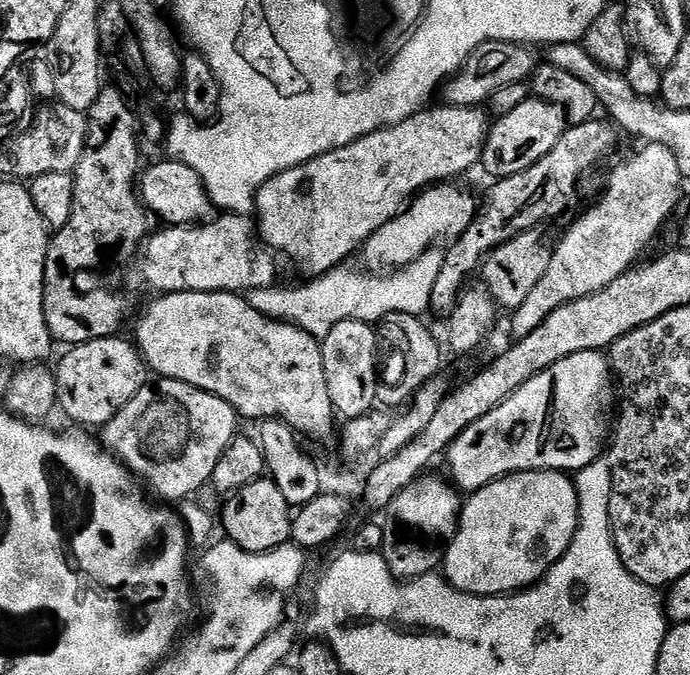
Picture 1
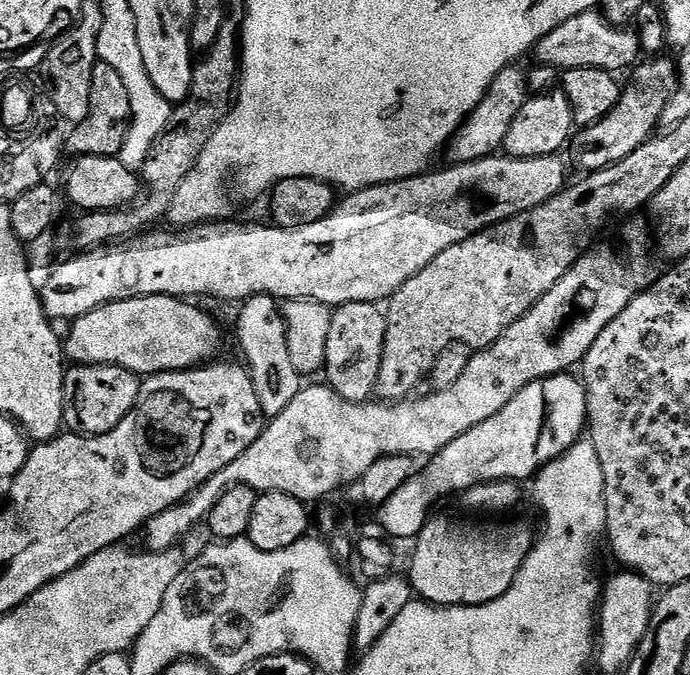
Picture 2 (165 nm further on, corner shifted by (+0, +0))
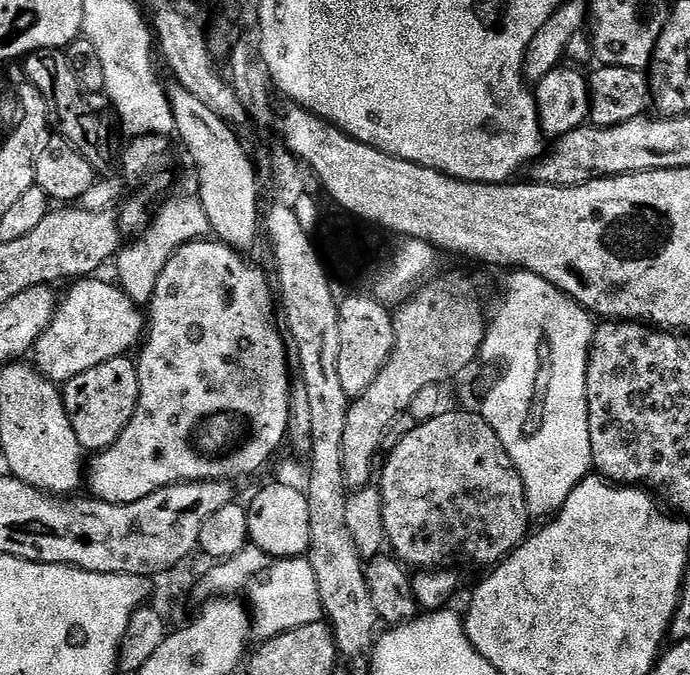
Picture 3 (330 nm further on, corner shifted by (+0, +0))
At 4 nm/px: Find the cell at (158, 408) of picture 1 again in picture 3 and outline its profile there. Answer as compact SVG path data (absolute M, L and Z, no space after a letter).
M201 238L199 240L193 240L191 244L182 246L177 250L175 254L170 258L170 262L166 262L166 270L162 270L162 274L158 278L158 286L154 290L152 295L151 304L146 308L146 335L142 340L142 347L139 349L140 356L136 360L136 369L138 370L138 386L140 387L140 393L138 394L138 406L134 410L134 414L130 418L130 422L126 426L126 430L122 430L122 434L117 438L110 447L105 448L102 452L97 452L91 457L92 465L87 465L86 468L86 488L88 488L93 497L98 500L105 500L111 504L129 504L130 502L138 502L138 498L146 498L150 494L154 494L159 488L168 488L172 484L187 484L194 480L219 480L221 482L236 482L239 476L252 476L255 472L260 472L268 463L272 460L272 455L279 450L280 447L285 447L288 439L287 430L287 415L290 414L290 367L288 364L288 349L286 347L286 340L283 336L280 337L280 332L276 329L276 324L272 321L272 294L274 298L274 288L271 284L268 285L268 276L260 268L255 268L254 265L248 261L247 255L241 254L236 251L235 248L231 248L229 244L222 244L212 238Z

